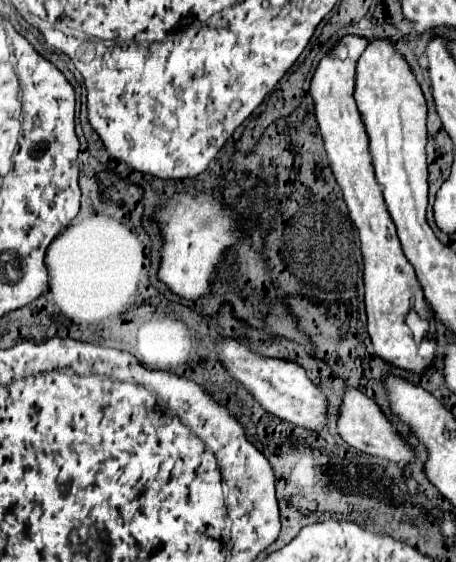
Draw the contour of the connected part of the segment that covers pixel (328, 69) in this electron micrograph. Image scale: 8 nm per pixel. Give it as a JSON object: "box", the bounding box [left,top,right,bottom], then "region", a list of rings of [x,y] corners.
{"box":[310,36,438,374],"region":[[[344,36],[340,44],[332,50],[332,54],[320,60],[312,78],[310,92],[316,104],[316,118],[326,144],[332,172],[344,192],[350,218],[360,232],[362,256],[364,256],[364,284],[366,284],[364,302],[368,316],[368,336],[374,346],[374,354],[400,370],[422,374],[426,368],[432,366],[438,352],[434,348],[434,342],[432,348],[428,350],[418,348],[410,328],[404,322],[404,316],[410,308],[416,310],[428,310],[428,308],[422,286],[414,274],[414,268],[402,256],[396,228],[386,210],[380,186],[374,176],[372,156],[368,150],[368,134],[354,100],[356,64],[366,46],[368,42],[360,36]]]}

